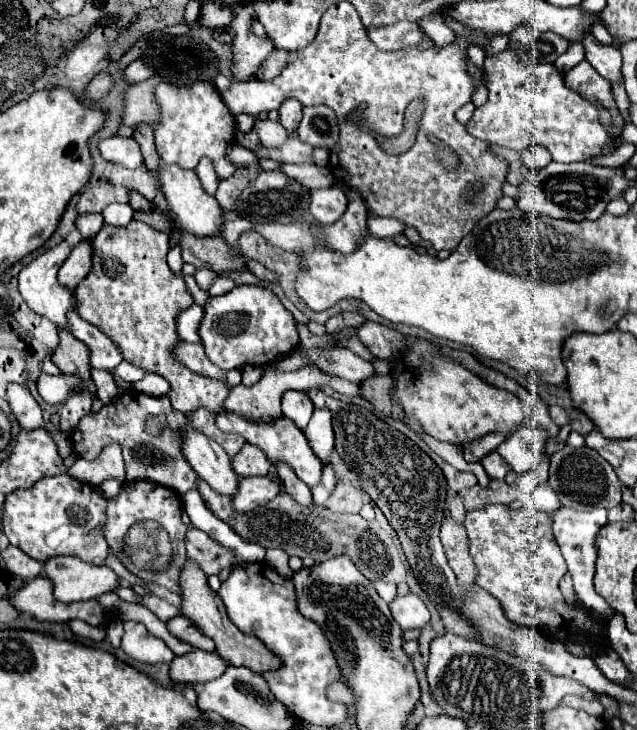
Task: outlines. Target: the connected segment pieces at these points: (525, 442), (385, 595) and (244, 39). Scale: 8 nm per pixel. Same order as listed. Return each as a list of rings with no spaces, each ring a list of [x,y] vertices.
[[[531,425],[517,427],[499,447],[497,453],[511,465],[515,473],[527,473],[541,461],[543,437]]]
[[[377,581],[373,583],[379,597],[385,601],[385,603],[391,603],[395,597],[397,597],[397,585],[395,583],[387,583],[387,581]]]
[[[237,3],[231,5],[231,11],[235,15],[235,41],[233,41],[233,75],[235,79],[249,79],[257,73],[259,65],[265,61],[265,57],[273,51],[273,43],[269,39],[259,39],[253,31],[251,25],[255,21],[255,9],[253,3]]]

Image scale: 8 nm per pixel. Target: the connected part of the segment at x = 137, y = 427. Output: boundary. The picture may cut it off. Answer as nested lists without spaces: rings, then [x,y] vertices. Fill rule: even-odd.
[[[127,391],[121,397],[117,397],[113,403],[105,405],[99,413],[85,415],[77,429],[71,433],[73,451],[77,457],[83,457],[87,461],[93,461],[101,455],[101,451],[117,443],[123,449],[123,461],[125,461],[125,481],[149,481],[153,485],[171,489],[175,493],[187,493],[195,487],[197,475],[189,467],[189,463],[181,457],[181,449],[177,449],[177,437],[175,429],[163,429],[159,435],[151,435],[145,431],[147,423],[147,411],[143,405],[133,403],[129,405],[129,395],[143,395],[139,391]]]

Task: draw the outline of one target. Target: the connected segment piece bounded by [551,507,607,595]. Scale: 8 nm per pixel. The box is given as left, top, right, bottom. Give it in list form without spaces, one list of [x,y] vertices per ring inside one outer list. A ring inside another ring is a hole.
[[[561,507],[551,517],[553,517],[553,533],[555,533],[557,545],[561,547],[561,553],[567,561],[567,569],[589,571],[591,573],[591,595],[597,595],[593,591],[593,573],[595,573],[595,557],[597,557],[595,555],[597,553],[595,551],[595,535],[607,523],[607,511],[605,509],[583,509],[580,512]]]

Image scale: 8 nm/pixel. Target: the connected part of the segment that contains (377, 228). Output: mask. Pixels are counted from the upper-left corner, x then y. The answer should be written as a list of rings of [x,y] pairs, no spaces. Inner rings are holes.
[[[367,213],[367,227],[369,233],[375,237],[395,237],[399,233],[403,233],[405,225],[393,217],[379,217],[375,213]]]

